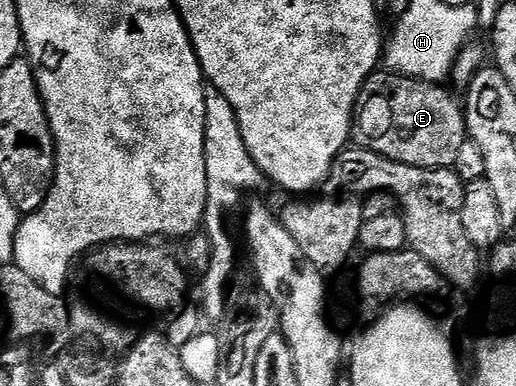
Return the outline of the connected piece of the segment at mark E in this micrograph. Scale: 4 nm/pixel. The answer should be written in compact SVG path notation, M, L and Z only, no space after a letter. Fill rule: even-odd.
M377 71L372 76L367 77L360 91L360 97L356 101L356 111L352 114L352 136L351 140L355 142L359 148L369 149L375 153L382 154L386 159L397 161L403 165L410 167L422 167L423 169L450 169L457 163L456 160L460 157L460 152L464 149L464 143L469 140L467 123L465 121L465 110L462 108L461 102L455 101L446 90L444 85L435 81L423 81L417 77L405 77L401 73L391 71Z

